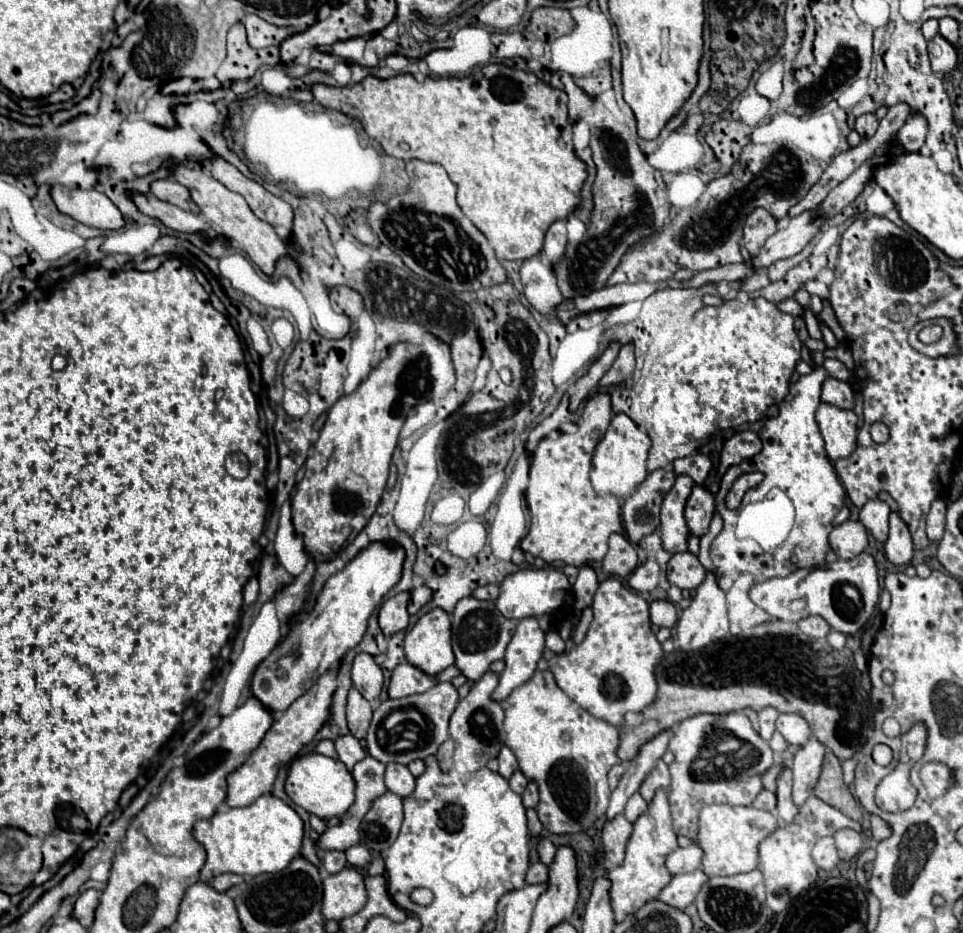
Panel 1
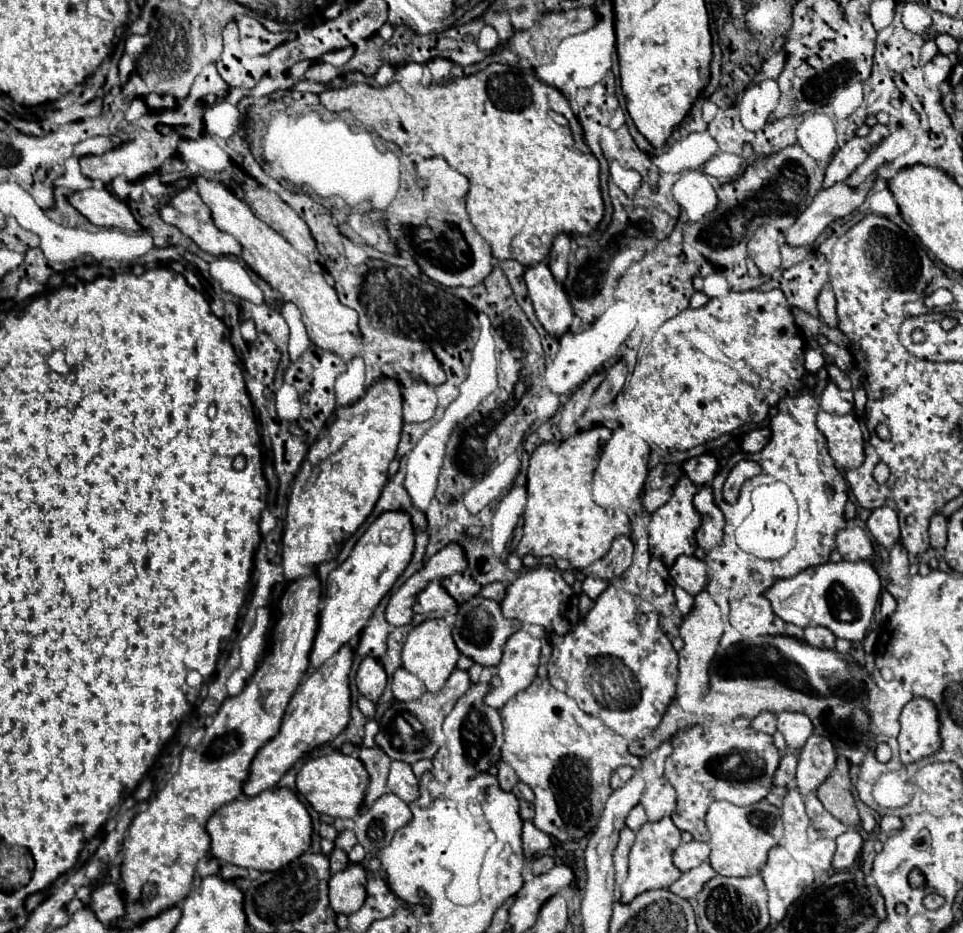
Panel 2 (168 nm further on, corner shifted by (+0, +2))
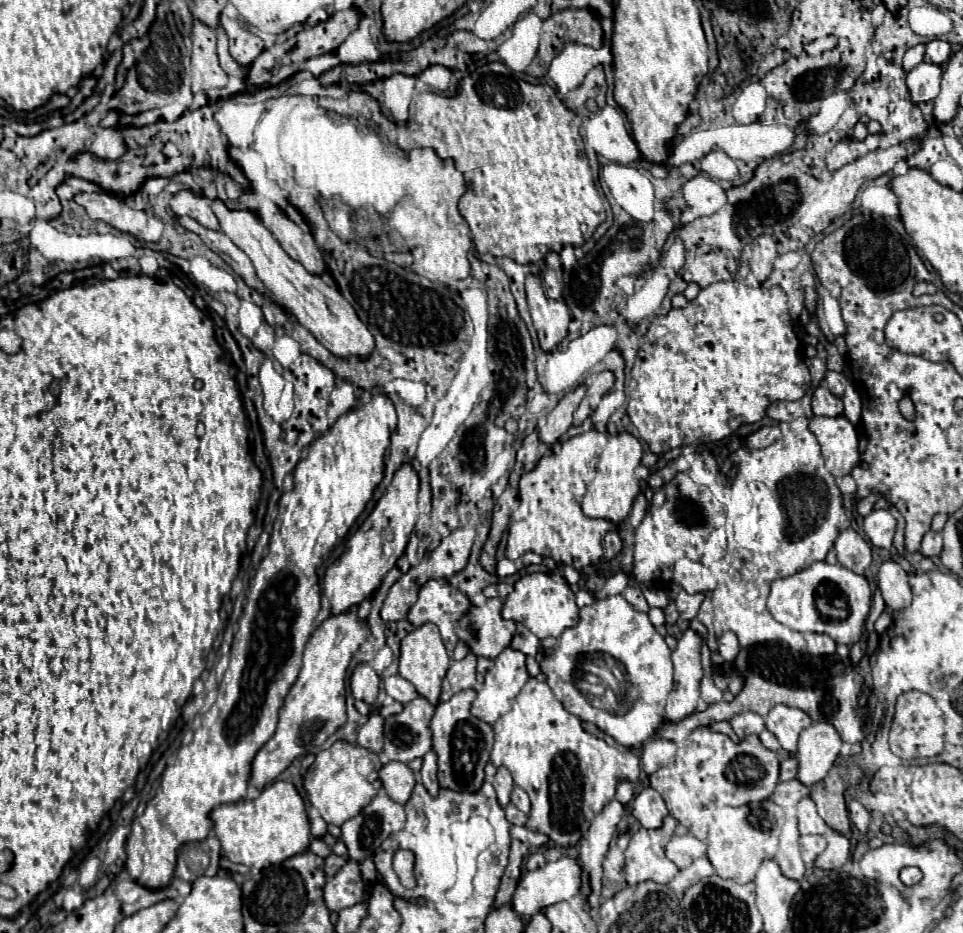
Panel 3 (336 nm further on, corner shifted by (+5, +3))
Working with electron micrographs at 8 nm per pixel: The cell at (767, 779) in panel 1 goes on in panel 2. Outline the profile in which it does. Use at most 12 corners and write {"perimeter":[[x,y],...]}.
{"perimeter":[[785,754],[773,774],[775,786],[789,786],[795,780],[797,758]]}

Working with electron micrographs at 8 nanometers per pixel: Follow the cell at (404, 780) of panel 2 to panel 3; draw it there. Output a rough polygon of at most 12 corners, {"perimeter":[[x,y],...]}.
{"perimeter":[[406,763],[382,765],[382,787],[402,805],[416,779]]}

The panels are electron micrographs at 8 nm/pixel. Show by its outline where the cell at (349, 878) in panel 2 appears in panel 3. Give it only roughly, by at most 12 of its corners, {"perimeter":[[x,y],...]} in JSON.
{"perimeter":[[348,863],[324,885],[330,911],[364,901],[360,863]]}

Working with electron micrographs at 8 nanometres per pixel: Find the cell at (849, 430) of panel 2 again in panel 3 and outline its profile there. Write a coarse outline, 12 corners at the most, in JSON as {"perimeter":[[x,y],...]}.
{"perimeter":[[812,417],[826,465],[848,475],[860,459],[854,425]]}

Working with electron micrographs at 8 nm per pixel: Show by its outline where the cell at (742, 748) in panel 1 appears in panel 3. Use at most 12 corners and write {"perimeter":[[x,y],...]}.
{"perimeter":[[708,727],[650,775],[700,841],[716,809],[764,801],[776,753]]}

